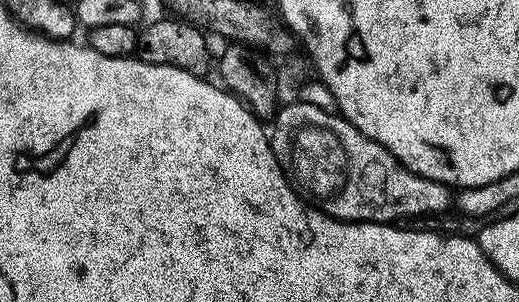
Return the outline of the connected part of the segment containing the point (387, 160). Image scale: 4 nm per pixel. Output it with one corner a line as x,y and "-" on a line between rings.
295,101
295,103
284,102
273,116
273,124
274,123
275,128
270,128
269,131
271,148
276,157
279,158
284,172
286,172
296,188
302,189
302,198
306,200
308,204
314,205
318,210
324,211
329,217
342,219
345,223
391,223
392,221
399,221
402,215
435,215
438,211
445,210
447,206
449,208
452,206
453,195
449,190
448,184
434,183
431,179
413,174
410,169
398,163
382,145
369,137
365,137
348,119
344,119
340,114
325,113
325,109
319,109
317,105
307,104
302,101

